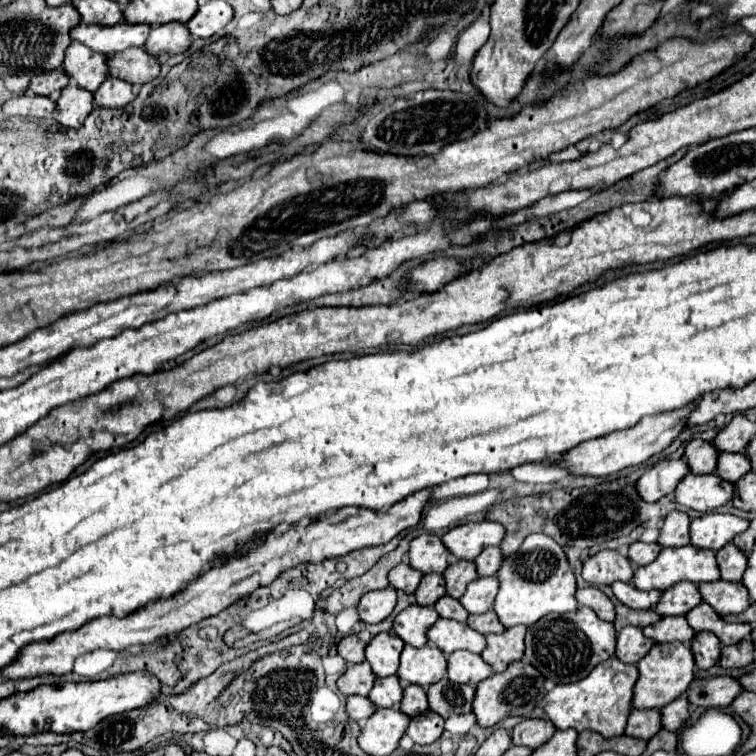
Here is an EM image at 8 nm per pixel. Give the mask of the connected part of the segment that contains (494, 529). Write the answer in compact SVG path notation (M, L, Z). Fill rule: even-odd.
M482 520L482 522L468 522L462 526L452 528L448 534L442 536L444 546L456 556L464 560L474 560L486 546L500 546L504 540L504 526L498 522Z

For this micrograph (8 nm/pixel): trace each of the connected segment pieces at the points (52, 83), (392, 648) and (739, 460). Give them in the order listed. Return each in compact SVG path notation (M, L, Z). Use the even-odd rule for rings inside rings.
M56 68L56 70L46 70L46 74L36 74L30 80L30 88L36 94L42 96L52 96L54 92L60 92L62 88L68 86L68 76L64 74L64 68Z
M392 632L376 634L366 646L366 660L370 662L376 676L392 676L396 674L398 658L404 648L404 642L396 638Z
M724 452L724 454L720 454L720 462L718 462L718 468L716 468L716 474L720 474L728 482L738 482L750 470L752 470L752 464L748 462L746 454Z

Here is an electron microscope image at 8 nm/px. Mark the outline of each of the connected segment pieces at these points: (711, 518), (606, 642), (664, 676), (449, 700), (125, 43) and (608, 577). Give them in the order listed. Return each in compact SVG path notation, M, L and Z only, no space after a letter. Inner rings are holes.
M710 512L702 514L692 520L690 524L690 542L692 546L698 548L710 548L710 550L720 550L736 534L742 534L748 530L750 522L744 518L738 518L734 514L720 514L720 512Z
M580 606L576 612L568 614L548 614L540 622L532 624L526 632L526 654L524 660L536 666L546 680L554 684L568 684L586 678L592 668L616 652L616 630L614 624L596 618L594 610Z
M672 642L672 644L664 644L664 646L662 646L662 644L656 644L656 646L654 646L654 648L652 648L652 650L650 650L650 652L648 652L648 654L646 654L646 656L644 656L644 658L642 658L640 662L638 662L638 670L640 670L640 678L638 678L638 682L636 682L636 686L634 686L634 700L632 700L632 704L634 704L634 708L640 708L640 710L646 710L646 708L662 708L662 706L666 706L666 704L670 704L672 700L676 700L676 698L680 698L680 696L682 696L682 694L686 692L686 688L690 686L690 682L694 680L694 668L696 668L696 666L694 666L694 658L692 658L692 650L690 650L690 646L686 646L686 644L682 644L682 642ZM664 646L668 646L668 648L670 648L670 656L668 656L668 658L662 658L662 648L664 648Z
M442 678L440 682L428 686L428 702L430 710L438 712L442 718L450 718L452 714L470 714L472 698L476 694L474 686L460 686Z
M118 22L116 26L88 26L78 24L70 30L70 38L86 44L88 48L96 52L114 54L130 46L144 46L150 34L148 24L130 24L130 22Z
M602 550L584 562L582 576L592 586L608 586L616 580L632 582L634 566L616 550Z

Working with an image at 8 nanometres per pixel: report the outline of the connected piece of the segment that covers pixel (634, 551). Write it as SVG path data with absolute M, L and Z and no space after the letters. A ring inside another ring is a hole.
M634 542L630 546L630 552L628 552L628 558L636 564L636 566L644 566L644 564L650 564L658 554L660 554L662 546L658 542L652 542L652 544L646 544L646 542Z

